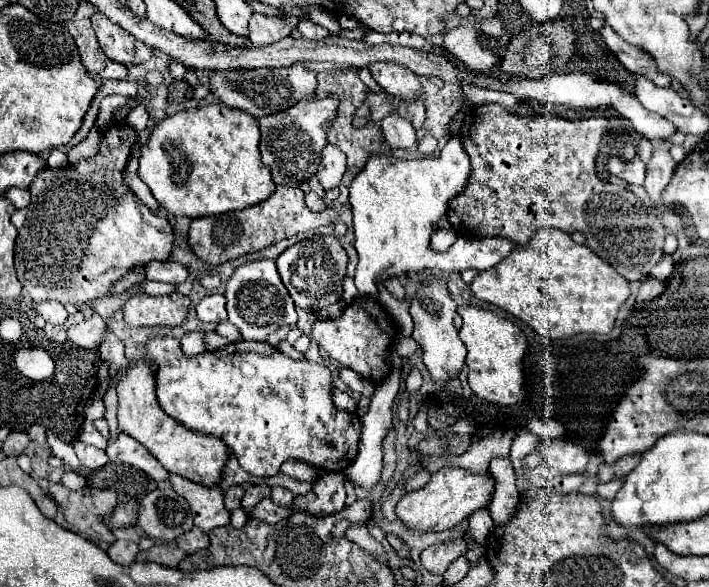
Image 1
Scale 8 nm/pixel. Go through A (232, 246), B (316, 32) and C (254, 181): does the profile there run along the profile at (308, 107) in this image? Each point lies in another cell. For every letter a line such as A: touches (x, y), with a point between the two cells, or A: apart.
A: touches (287, 185)
B: apart
C: touches (260, 154)

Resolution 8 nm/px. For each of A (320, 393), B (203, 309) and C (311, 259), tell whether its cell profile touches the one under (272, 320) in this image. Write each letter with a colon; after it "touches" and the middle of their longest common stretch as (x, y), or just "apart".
A: touches (253, 340)
B: touches (225, 304)
C: touches (284, 284)

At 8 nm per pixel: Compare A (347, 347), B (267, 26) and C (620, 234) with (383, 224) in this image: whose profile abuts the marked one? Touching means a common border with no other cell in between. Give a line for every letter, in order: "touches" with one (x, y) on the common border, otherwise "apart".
A: touches (368, 298)
B: apart
C: touches (468, 176)

